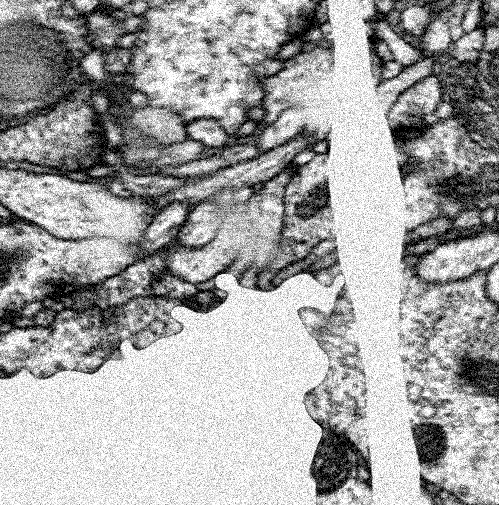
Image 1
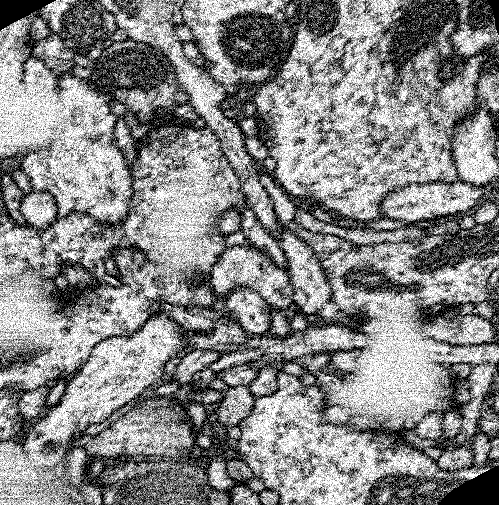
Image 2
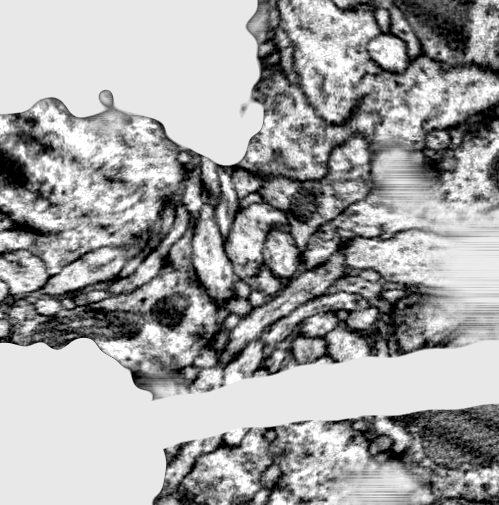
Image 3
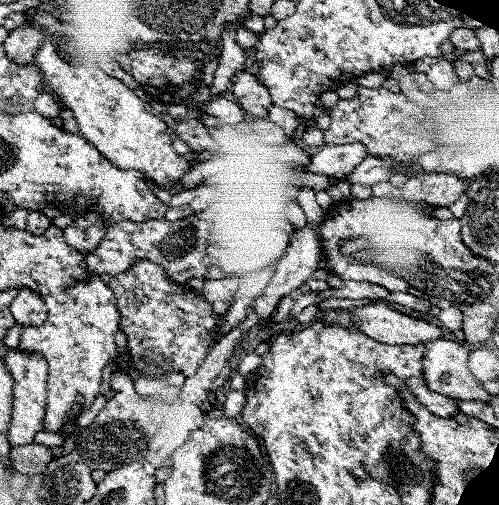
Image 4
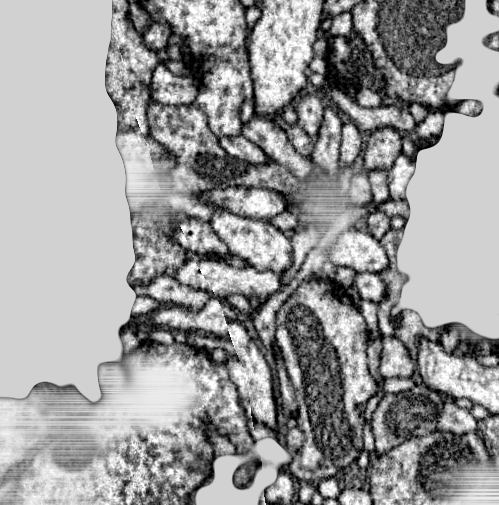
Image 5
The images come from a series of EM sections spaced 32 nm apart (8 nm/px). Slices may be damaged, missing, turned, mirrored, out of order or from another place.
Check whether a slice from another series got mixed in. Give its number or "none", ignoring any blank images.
none

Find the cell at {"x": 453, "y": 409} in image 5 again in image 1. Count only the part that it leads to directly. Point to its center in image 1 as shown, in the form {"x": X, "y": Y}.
{"x": 466, "y": 48}

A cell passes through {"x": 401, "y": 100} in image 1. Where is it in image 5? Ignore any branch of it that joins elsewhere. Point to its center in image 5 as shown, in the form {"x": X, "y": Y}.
{"x": 395, "y": 361}

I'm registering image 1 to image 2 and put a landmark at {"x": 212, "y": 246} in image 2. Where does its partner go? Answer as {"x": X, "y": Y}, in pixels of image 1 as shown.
{"x": 182, "y": 289}

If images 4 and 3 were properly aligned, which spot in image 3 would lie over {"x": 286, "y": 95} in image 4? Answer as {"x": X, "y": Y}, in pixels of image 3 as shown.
{"x": 314, "y": 431}

